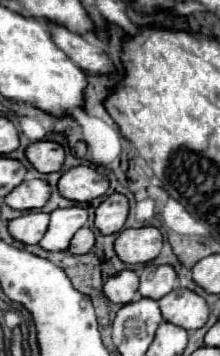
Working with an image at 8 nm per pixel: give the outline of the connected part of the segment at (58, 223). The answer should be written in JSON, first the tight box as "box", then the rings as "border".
{"box":[39,205,87,251],"border":[[[77,205],[67,209],[55,209],[51,213],[49,229],[45,237],[39,241],[39,245],[47,251],[65,251],[73,235],[85,225],[87,225],[87,209]]]}

